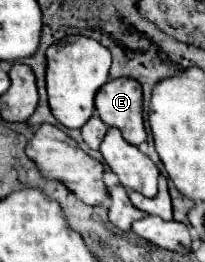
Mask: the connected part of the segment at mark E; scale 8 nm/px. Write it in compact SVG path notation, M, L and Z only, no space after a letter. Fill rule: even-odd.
M128 77L108 81L96 93L96 111L108 127L120 129L128 143L140 145L146 141L142 87L138 81Z

